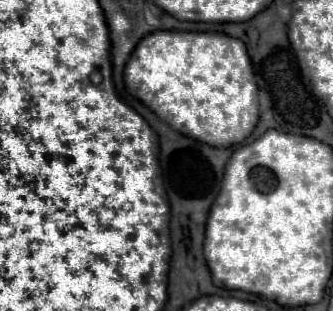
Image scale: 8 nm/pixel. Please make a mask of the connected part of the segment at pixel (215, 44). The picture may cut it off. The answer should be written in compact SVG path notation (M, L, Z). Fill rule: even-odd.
M154 31L150 35L146 35L134 49L132 57L128 59L126 63L126 71L124 71L124 83L126 83L126 89L130 95L134 95L134 89L136 89L136 97L148 105L160 119L164 119L170 127L174 127L176 131L192 137L192 139L198 139L206 145L212 145L212 147L232 147L232 145L238 145L242 143L250 133L252 129L256 127L258 123L258 87L256 87L256 81L254 81L253 64L246 53L246 45L240 41L240 39L234 39L230 35L224 33L215 32L188 32L188 31Z

